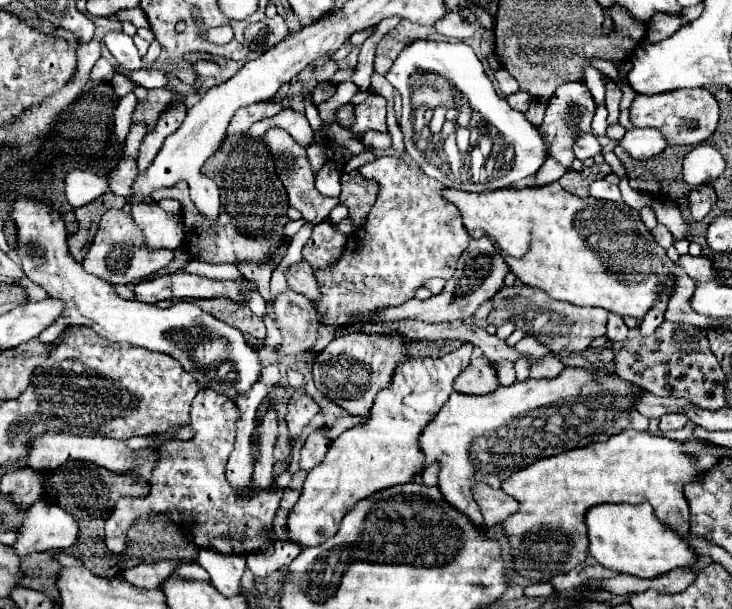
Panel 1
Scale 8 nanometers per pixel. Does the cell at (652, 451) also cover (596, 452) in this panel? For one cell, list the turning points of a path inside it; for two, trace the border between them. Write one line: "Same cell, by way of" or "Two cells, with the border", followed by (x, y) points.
Same cell, by way of (625, 447)

